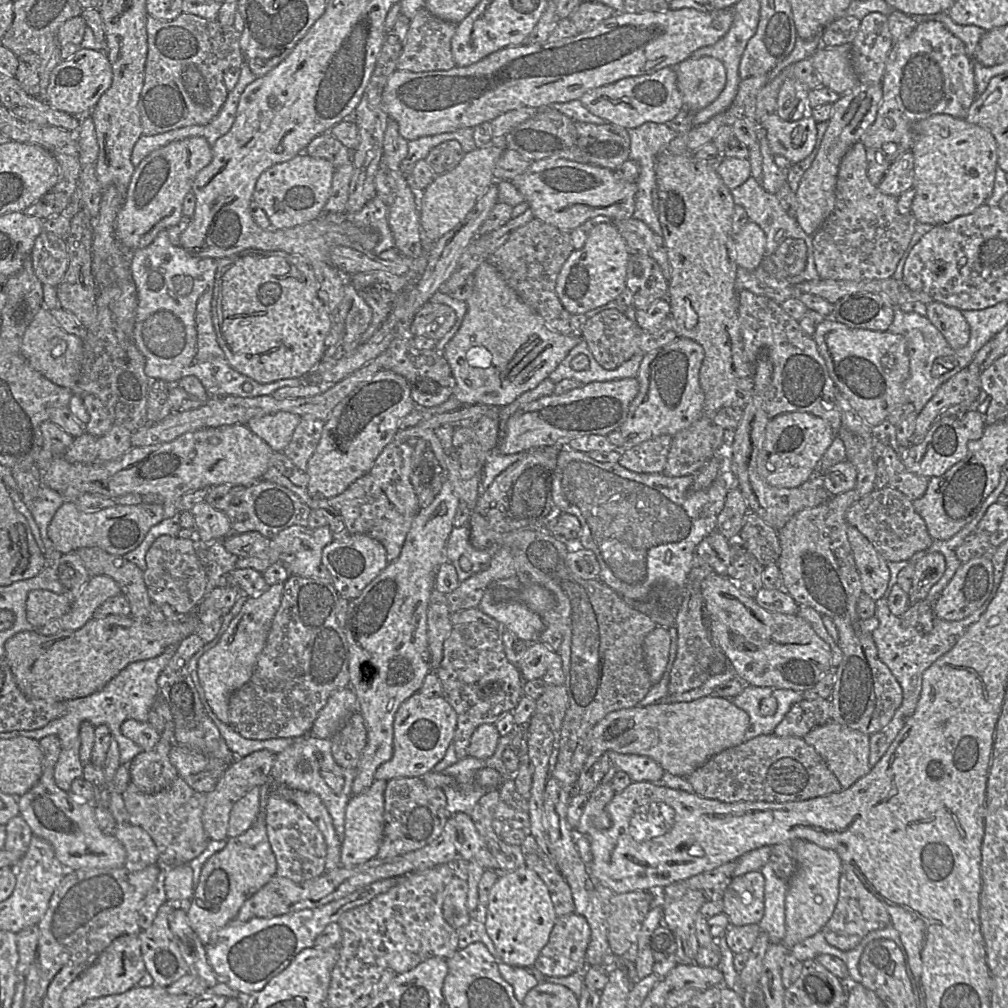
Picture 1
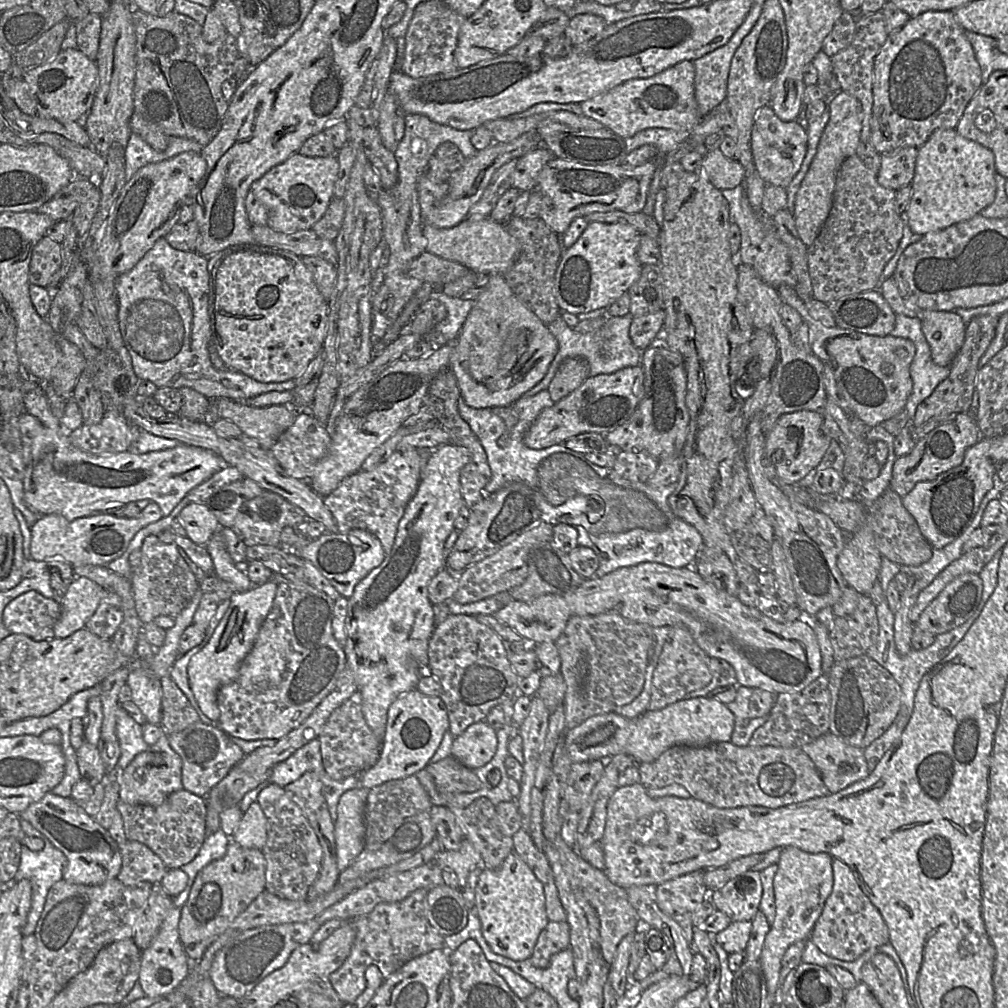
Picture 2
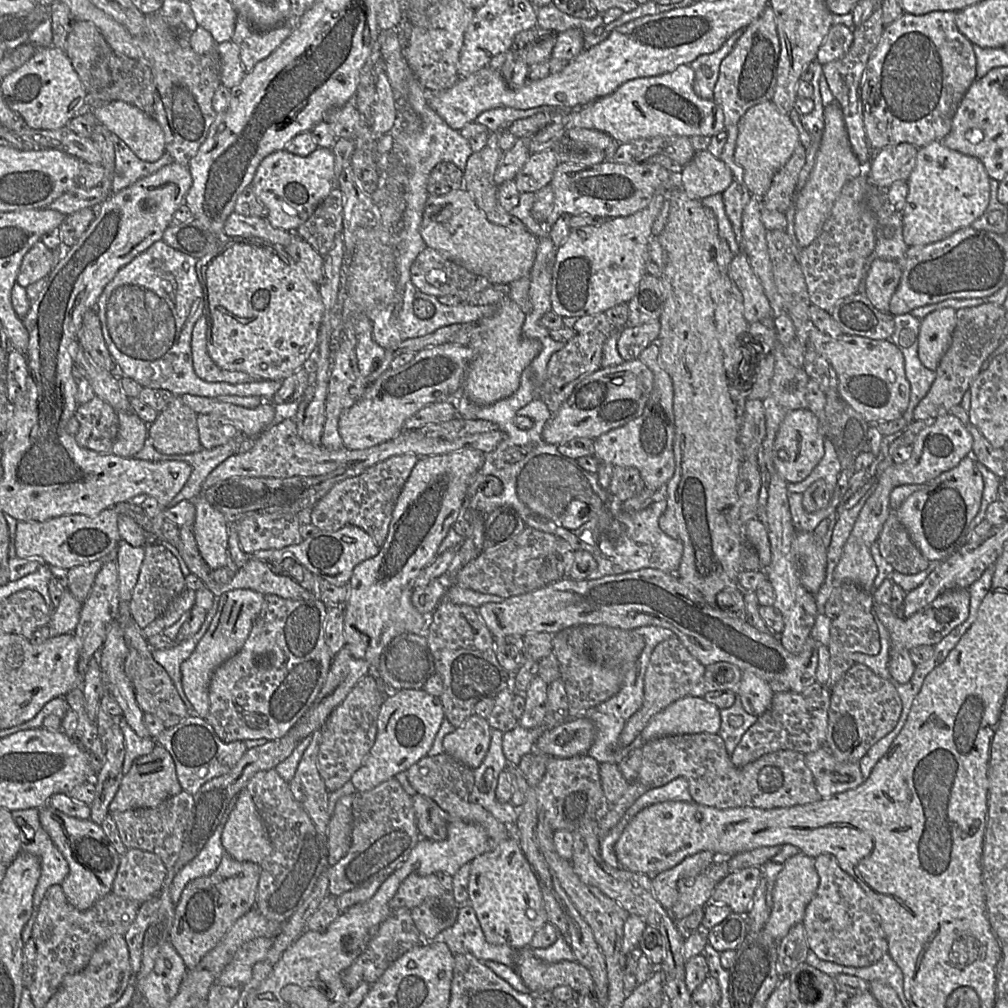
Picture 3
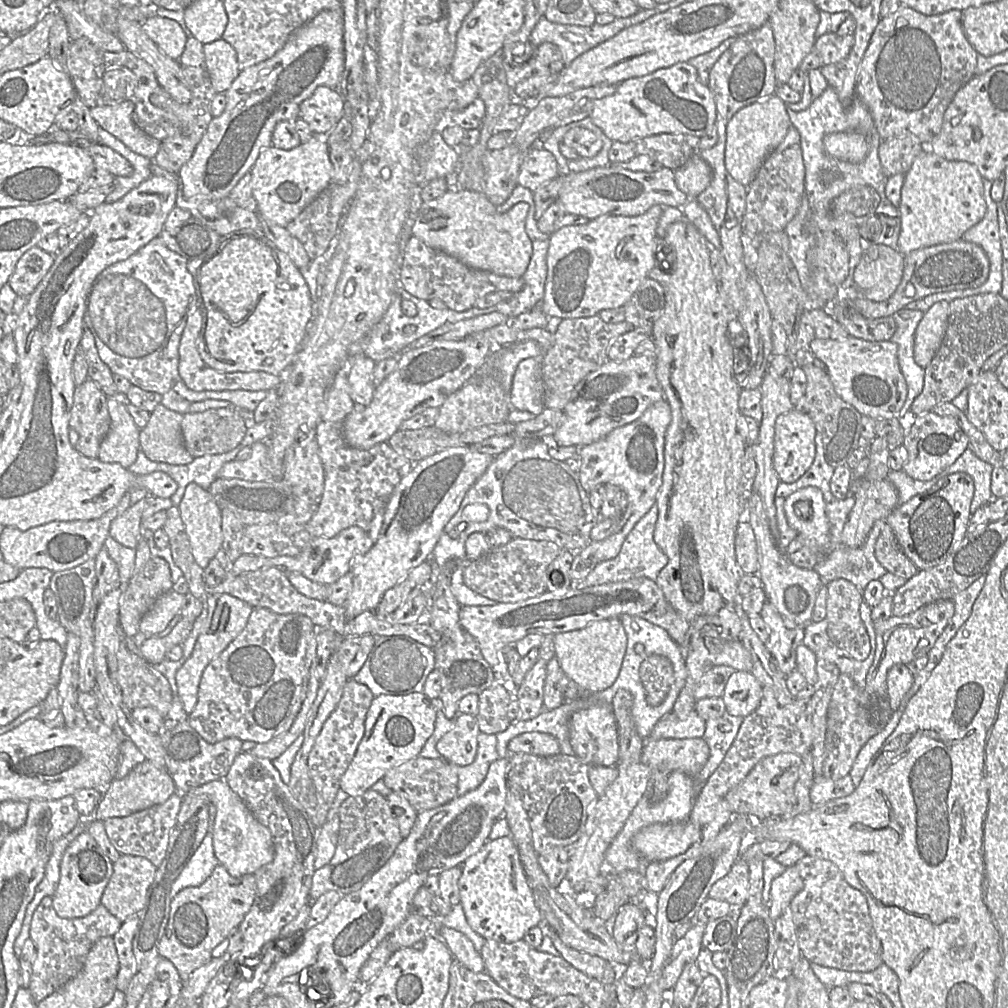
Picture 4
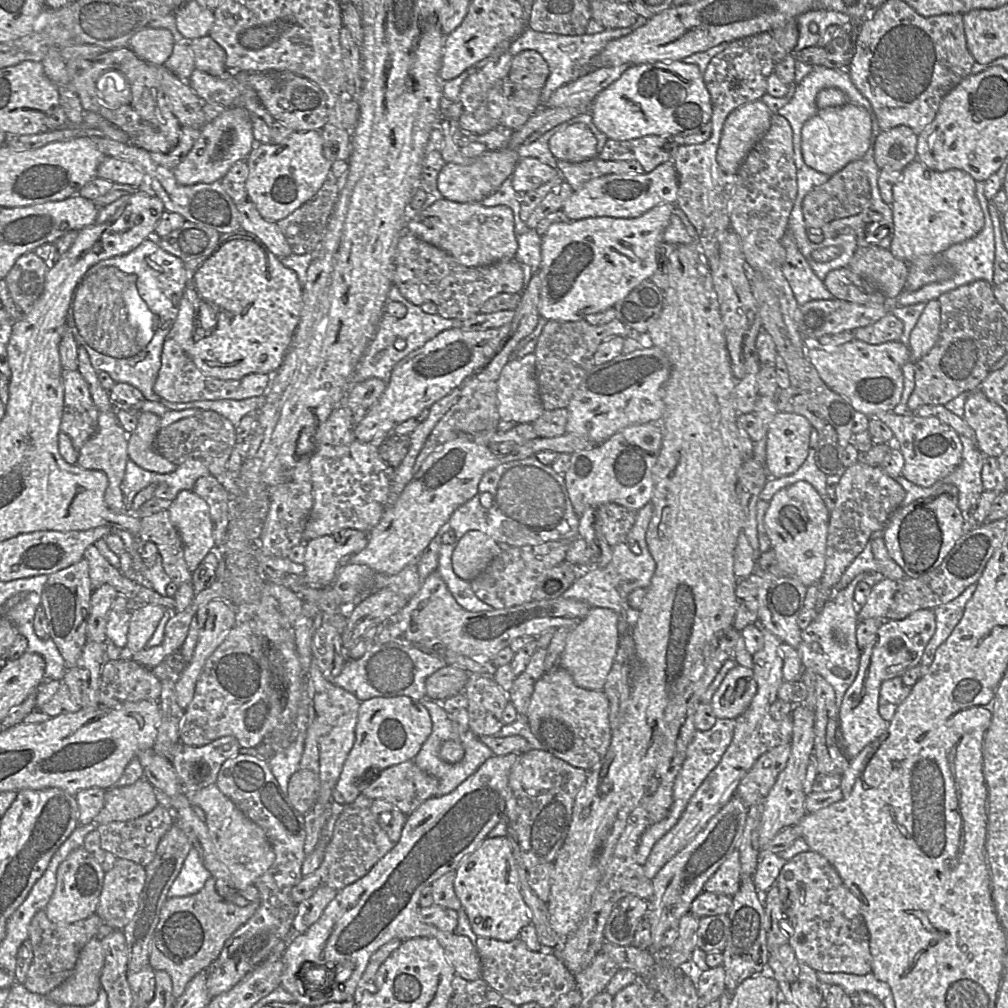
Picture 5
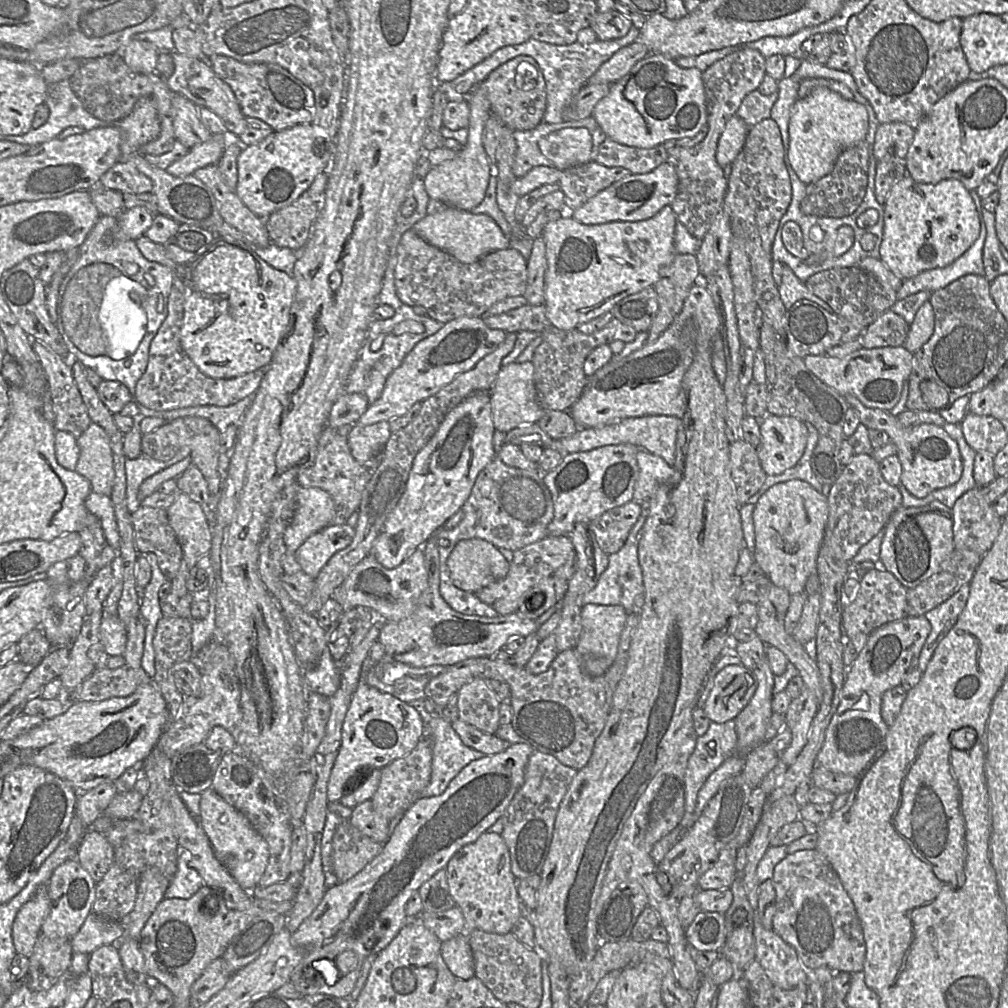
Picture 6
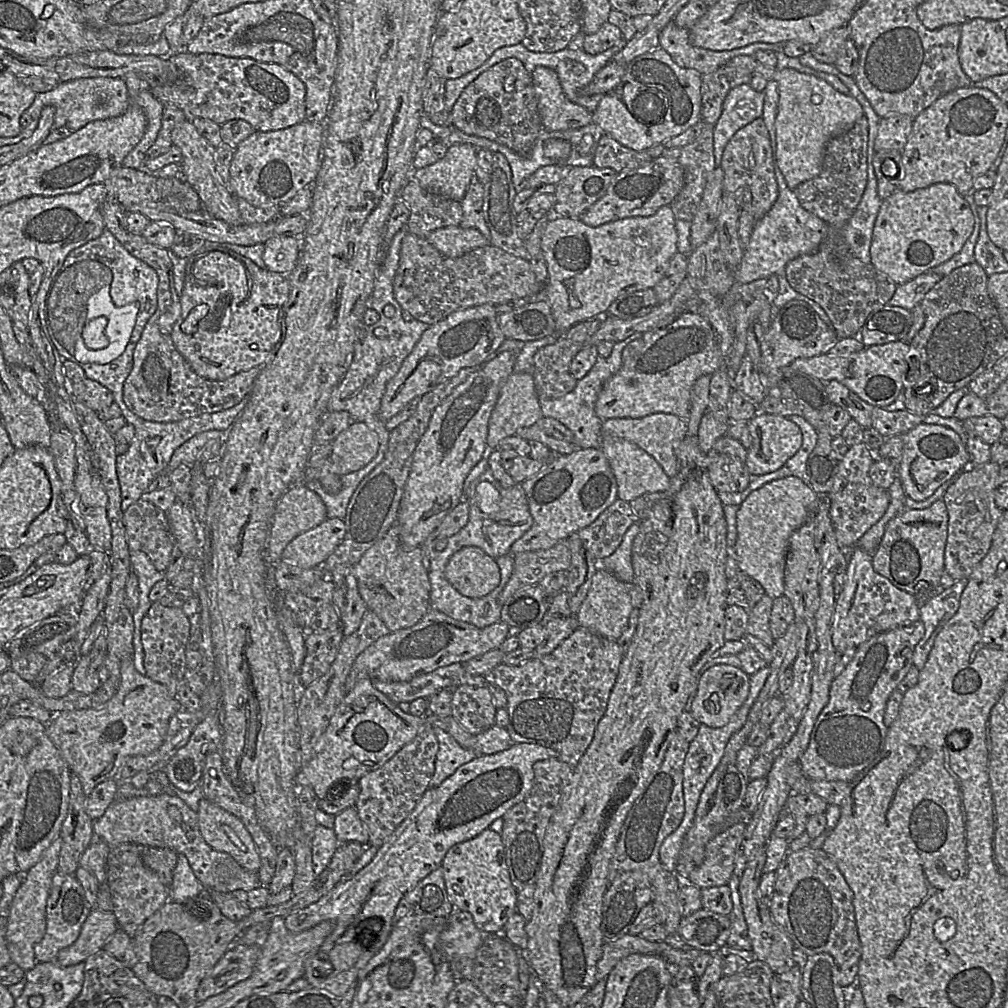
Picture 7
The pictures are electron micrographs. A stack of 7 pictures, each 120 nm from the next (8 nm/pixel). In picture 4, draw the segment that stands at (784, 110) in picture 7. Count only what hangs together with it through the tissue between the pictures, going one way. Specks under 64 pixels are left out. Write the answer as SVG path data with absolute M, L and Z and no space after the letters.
M858 131L827 134L823 139L824 151L829 156L850 163L861 162L868 151L868 143Z

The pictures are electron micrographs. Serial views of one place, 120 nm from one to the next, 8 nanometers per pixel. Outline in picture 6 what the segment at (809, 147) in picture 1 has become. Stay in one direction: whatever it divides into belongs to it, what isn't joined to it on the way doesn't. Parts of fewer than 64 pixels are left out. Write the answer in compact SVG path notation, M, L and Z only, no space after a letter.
M736 114L729 118L722 131L716 150L716 161L721 168L730 166L742 150L750 127Z

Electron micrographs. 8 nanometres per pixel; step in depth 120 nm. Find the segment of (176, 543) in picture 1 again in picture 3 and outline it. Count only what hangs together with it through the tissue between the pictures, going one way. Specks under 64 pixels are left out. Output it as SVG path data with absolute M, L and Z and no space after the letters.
M147 543L143 548L144 559L130 600L130 613L140 629L160 618L170 603L186 589L185 576L179 562L169 550Z

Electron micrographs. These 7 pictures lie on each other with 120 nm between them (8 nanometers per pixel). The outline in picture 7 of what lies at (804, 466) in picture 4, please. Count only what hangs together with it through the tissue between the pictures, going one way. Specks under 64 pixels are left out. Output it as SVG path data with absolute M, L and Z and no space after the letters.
M758 412L747 421L751 445L747 449L746 466L751 475L764 475L780 469L802 445L800 428L787 417Z

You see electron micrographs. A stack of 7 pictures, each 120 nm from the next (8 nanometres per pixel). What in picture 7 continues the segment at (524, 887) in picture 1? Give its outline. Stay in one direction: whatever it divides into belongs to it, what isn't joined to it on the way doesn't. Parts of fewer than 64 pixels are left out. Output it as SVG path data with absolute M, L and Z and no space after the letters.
M489 828L467 841L455 844L446 853L441 863L447 894L454 911L467 911L473 916L474 923L479 930L488 933L502 933L509 917L517 912L517 893L512 885L505 859L504 844L500 833Z

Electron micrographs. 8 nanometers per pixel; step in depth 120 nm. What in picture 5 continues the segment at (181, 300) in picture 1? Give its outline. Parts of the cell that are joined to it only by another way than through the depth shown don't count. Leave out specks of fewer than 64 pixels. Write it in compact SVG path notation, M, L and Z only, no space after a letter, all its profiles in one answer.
M154 237L144 240L131 252L93 265L79 281L67 312L67 328L78 346L88 352L95 370L106 372L116 382L128 383L141 391L147 401L160 402L153 390L161 367L165 337L173 326L181 298L188 287L184 262L164 251Z

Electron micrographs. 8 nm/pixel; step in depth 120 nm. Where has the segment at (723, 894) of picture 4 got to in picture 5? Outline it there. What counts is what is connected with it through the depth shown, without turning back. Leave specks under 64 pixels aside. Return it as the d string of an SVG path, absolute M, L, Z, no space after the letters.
M734 850L718 870L706 881L704 890L733 897L741 882L740 852Z

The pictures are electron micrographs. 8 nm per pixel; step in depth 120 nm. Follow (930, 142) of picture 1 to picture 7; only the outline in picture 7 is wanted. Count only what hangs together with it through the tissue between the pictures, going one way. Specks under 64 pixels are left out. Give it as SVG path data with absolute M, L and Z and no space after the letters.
M936 183L913 192L895 189L881 202L870 244L870 263L895 284L905 284L957 254L974 229L966 199L949 183Z

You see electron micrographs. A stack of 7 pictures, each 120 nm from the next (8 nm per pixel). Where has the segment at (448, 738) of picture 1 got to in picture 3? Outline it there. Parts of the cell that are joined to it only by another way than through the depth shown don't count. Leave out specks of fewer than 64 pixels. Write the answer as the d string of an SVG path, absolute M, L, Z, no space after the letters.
M422 689L390 691L377 717L375 742L361 767L351 776L350 782L356 792L374 789L426 756L444 718L439 697L431 696Z

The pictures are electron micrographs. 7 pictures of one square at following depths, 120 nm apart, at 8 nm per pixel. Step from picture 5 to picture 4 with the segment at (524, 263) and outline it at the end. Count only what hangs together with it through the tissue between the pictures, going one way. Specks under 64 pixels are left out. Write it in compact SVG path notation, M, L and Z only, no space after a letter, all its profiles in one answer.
M546 240L532 241L532 254L528 267L522 276L523 287L510 298L490 308L490 313L500 312L509 318L531 310L544 296L544 287L547 277L547 252L549 242Z

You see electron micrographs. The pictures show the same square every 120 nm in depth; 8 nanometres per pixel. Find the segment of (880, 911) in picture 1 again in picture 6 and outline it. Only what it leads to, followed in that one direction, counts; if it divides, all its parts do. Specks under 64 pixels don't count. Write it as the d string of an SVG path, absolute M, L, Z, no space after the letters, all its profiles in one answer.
M815 848L788 854L775 866L772 881L776 892L773 930L795 949L805 969L826 967L834 973L863 971L866 945L860 921L839 876L821 852Z

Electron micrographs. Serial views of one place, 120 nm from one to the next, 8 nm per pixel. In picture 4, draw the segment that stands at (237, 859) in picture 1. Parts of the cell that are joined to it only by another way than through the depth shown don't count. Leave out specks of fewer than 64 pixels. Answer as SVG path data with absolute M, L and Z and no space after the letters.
M218 864L203 884L196 887L186 887L172 899L169 920L159 943L159 954L175 965L183 983L190 978L196 969L207 964L223 947L229 935L239 927L250 911L256 894L255 874L235 878L223 865Z

